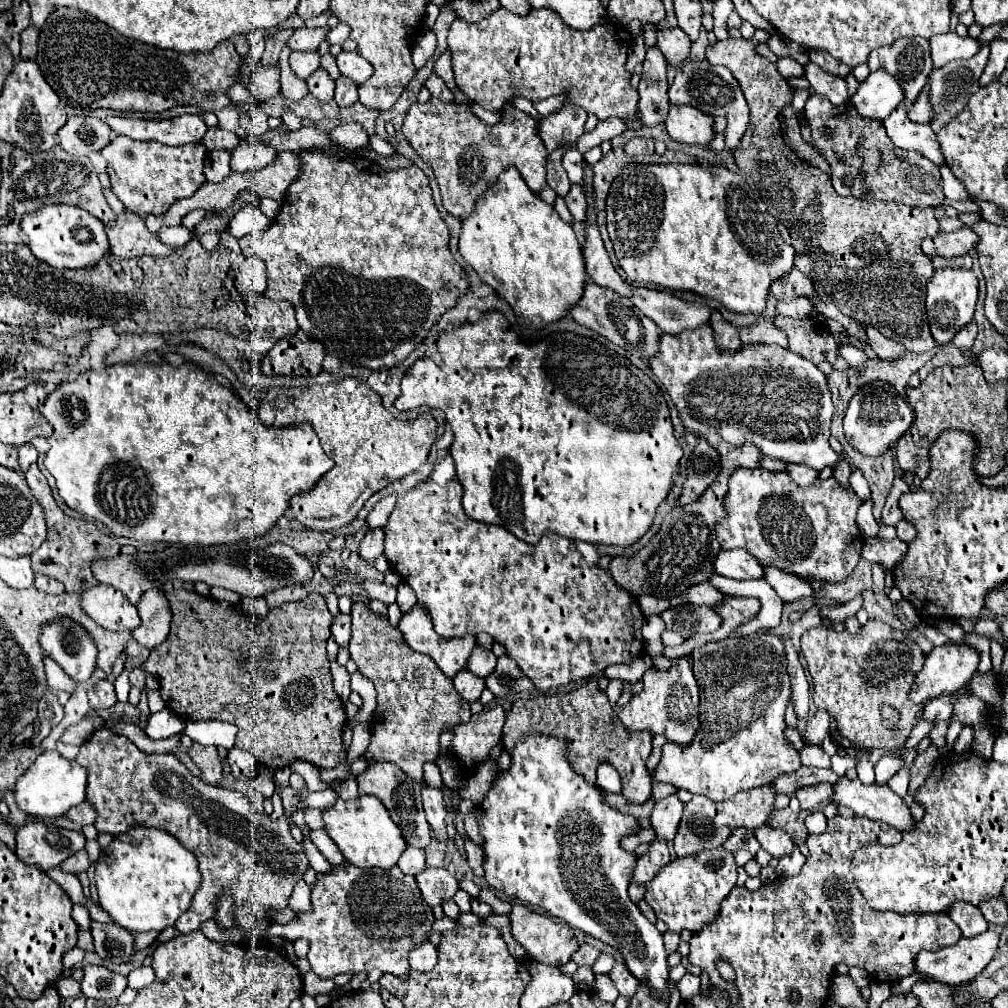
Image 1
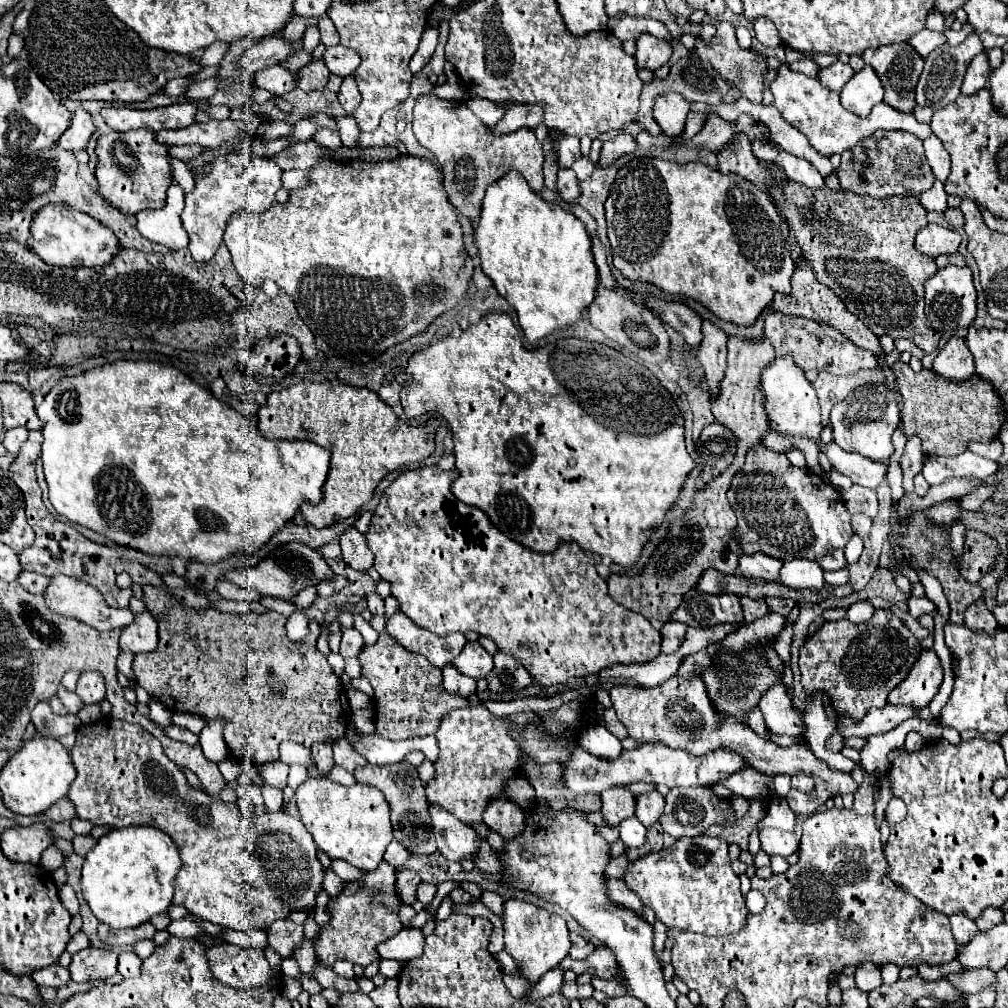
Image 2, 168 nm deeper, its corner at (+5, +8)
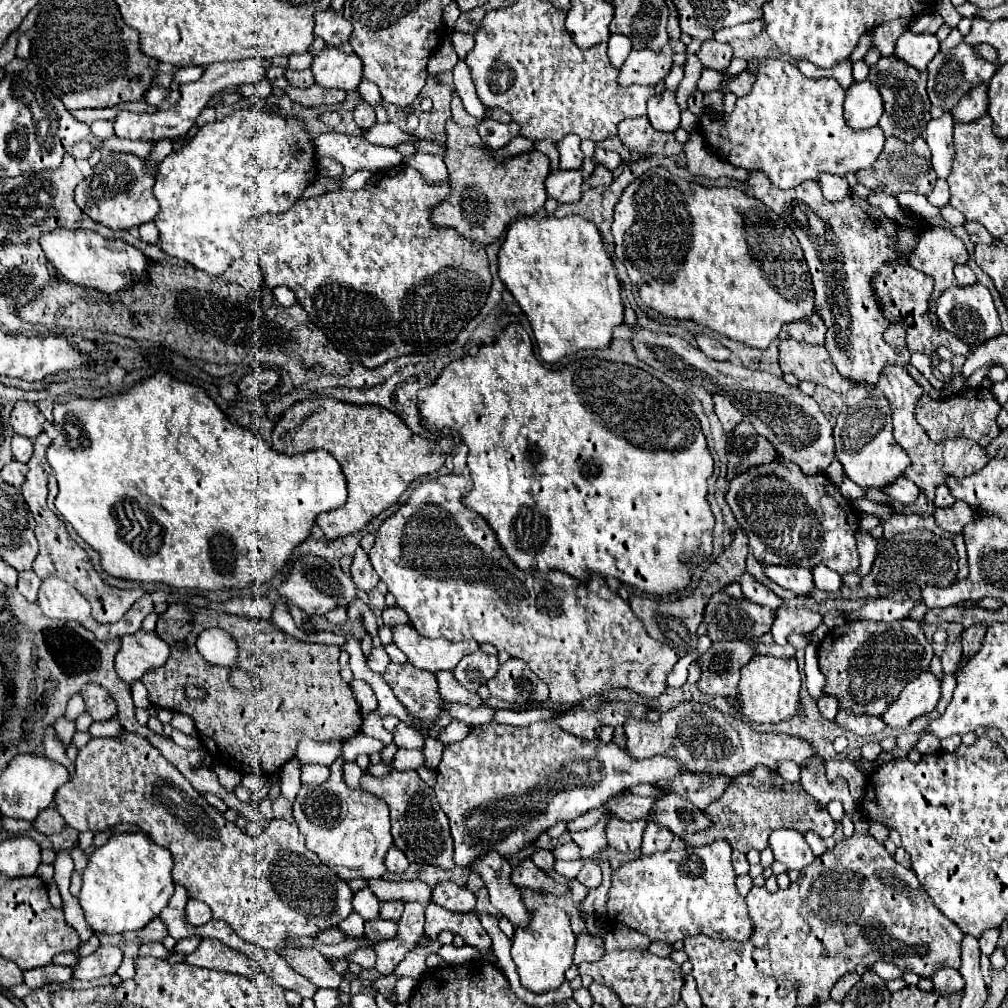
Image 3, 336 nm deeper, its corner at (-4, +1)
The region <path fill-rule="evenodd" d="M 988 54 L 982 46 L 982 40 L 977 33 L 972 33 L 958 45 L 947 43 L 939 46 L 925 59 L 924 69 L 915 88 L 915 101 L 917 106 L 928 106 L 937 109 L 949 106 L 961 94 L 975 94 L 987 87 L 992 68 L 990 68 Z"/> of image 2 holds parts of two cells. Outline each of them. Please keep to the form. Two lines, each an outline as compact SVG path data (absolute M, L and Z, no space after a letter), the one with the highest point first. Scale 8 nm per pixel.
M972 33L958 45L947 43L929 54L925 59L924 69L922 69L918 85L915 88L917 106L928 106L936 111L949 106L950 102L954 102L960 96L970 61L981 52L985 52L982 40L977 33Z
M986 51L976 55L968 65L961 94L975 94L982 88L987 87L993 70L990 67L990 60L988 60Z

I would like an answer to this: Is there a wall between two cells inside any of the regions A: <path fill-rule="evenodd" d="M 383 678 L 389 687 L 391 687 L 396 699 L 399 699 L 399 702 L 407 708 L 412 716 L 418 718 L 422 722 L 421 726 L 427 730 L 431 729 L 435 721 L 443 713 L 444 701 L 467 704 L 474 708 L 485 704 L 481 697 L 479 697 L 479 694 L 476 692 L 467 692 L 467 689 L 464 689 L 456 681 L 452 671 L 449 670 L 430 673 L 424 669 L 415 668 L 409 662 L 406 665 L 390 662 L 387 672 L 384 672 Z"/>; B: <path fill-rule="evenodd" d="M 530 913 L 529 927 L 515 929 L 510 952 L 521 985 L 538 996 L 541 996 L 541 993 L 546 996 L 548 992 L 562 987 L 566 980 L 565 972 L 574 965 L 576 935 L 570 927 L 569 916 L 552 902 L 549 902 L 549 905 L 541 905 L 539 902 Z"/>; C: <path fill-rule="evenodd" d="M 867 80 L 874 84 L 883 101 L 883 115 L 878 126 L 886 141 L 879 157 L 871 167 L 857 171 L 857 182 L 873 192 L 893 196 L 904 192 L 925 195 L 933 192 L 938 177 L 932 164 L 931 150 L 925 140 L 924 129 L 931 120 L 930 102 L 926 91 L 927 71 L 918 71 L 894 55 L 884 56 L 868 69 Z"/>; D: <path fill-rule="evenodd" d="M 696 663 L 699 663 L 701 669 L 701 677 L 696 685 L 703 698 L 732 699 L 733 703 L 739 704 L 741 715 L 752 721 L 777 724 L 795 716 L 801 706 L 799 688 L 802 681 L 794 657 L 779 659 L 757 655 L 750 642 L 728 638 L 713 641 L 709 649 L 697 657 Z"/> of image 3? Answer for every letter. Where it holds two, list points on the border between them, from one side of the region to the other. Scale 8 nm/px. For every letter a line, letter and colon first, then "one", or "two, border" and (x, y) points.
A: two, border (434, 673), (435, 690), (444, 700)
B: one
C: two, border (922, 135), (917, 136), (909, 143), (895, 136), (888, 136), (886, 138)
D: two, border (754, 654), (739, 672), (735, 692), (731, 693), (728, 696), (729, 698)

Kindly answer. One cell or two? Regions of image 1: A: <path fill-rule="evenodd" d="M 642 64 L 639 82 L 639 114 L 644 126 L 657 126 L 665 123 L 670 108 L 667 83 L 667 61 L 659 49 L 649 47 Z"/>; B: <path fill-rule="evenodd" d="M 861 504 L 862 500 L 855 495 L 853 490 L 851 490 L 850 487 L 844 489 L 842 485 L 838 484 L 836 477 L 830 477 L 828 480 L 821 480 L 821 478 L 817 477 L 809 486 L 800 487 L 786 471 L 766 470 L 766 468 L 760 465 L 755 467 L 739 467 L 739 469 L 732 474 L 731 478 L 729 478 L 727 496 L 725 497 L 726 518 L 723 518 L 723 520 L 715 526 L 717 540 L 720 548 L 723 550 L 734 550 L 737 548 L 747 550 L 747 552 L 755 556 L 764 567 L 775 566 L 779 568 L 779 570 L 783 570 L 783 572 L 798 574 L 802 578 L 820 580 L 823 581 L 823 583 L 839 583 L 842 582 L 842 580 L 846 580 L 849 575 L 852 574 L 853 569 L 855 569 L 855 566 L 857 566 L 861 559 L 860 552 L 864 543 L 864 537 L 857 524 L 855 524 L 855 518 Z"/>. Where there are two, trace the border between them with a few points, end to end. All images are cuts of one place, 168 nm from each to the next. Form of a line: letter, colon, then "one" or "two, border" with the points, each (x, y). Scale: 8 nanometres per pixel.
A: one
B: one

